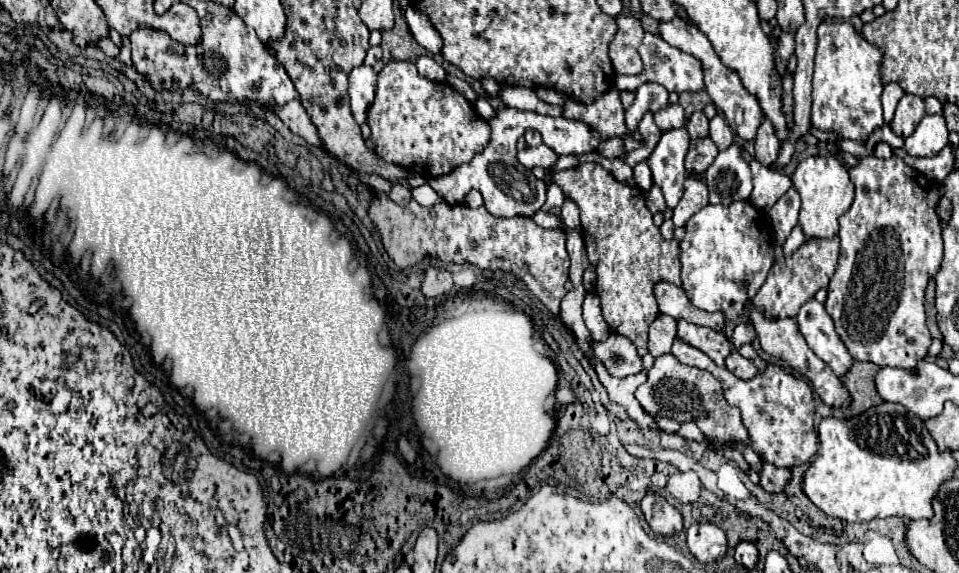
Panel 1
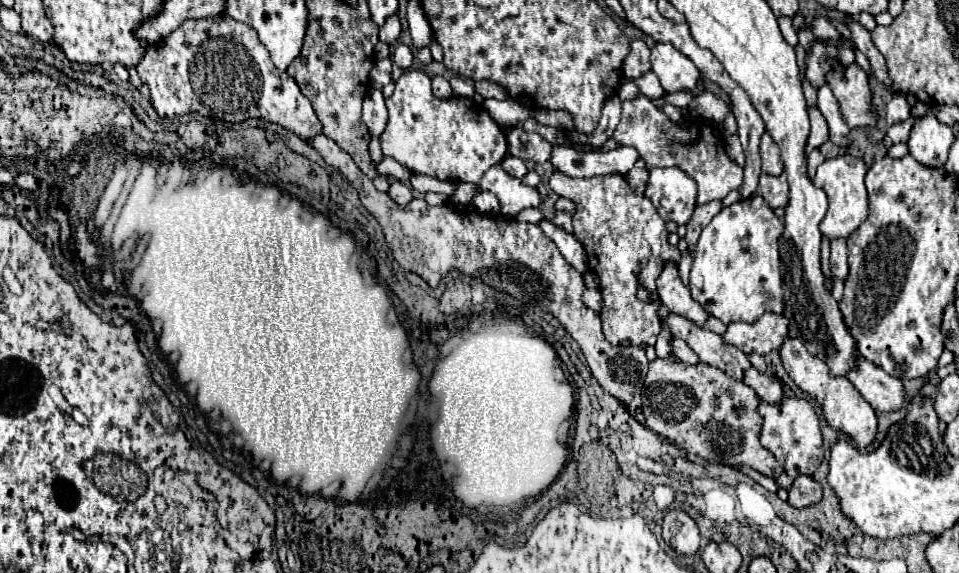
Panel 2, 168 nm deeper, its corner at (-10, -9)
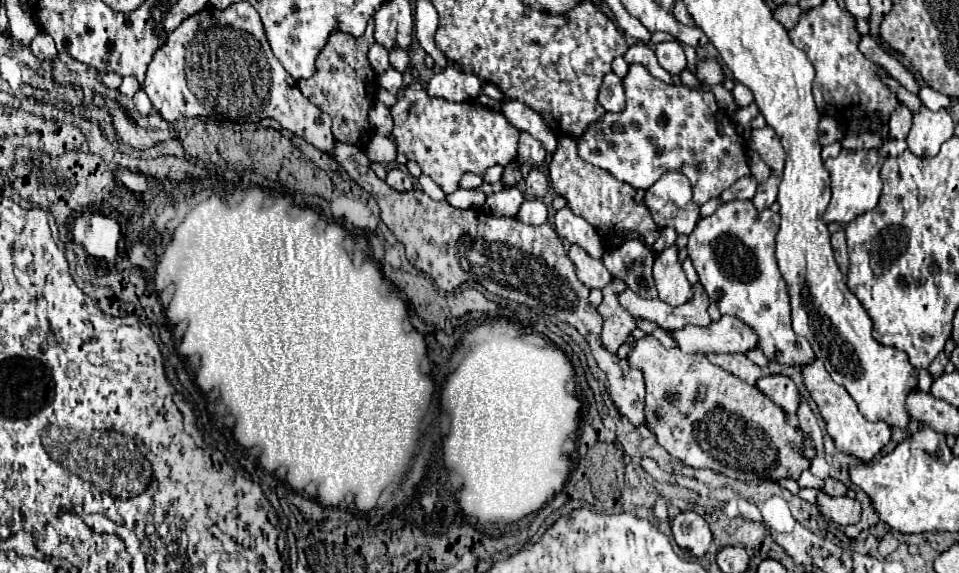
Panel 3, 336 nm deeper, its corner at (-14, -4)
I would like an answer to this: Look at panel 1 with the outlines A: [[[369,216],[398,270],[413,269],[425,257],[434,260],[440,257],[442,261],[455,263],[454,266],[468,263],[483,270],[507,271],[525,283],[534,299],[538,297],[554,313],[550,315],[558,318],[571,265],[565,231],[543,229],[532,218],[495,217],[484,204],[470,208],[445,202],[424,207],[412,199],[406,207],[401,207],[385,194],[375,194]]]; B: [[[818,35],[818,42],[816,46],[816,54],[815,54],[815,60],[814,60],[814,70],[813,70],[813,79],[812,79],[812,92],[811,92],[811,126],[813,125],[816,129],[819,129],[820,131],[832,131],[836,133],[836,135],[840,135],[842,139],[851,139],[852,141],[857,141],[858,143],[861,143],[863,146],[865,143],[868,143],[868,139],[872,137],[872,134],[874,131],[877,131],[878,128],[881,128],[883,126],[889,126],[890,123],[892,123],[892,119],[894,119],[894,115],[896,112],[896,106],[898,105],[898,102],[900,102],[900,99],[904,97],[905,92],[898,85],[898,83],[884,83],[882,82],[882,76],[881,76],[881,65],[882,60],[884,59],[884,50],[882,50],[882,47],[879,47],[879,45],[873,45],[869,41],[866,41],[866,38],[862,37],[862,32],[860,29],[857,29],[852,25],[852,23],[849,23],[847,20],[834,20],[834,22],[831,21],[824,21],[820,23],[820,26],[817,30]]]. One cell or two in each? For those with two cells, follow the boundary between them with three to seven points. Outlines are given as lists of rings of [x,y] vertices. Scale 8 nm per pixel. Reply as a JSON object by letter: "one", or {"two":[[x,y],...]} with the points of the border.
{"A":"one","B":{"two":[[884,83],[880,95],[880,104],[882,119],[885,125]]}}

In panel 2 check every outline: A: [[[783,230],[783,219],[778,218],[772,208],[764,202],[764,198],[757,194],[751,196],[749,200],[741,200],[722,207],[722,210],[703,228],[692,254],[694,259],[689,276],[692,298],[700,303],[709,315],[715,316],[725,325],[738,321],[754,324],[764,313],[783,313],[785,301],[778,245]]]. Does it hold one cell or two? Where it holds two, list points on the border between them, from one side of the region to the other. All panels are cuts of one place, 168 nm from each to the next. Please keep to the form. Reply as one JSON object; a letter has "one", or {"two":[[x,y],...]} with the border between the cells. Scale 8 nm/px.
{"A":"one"}

